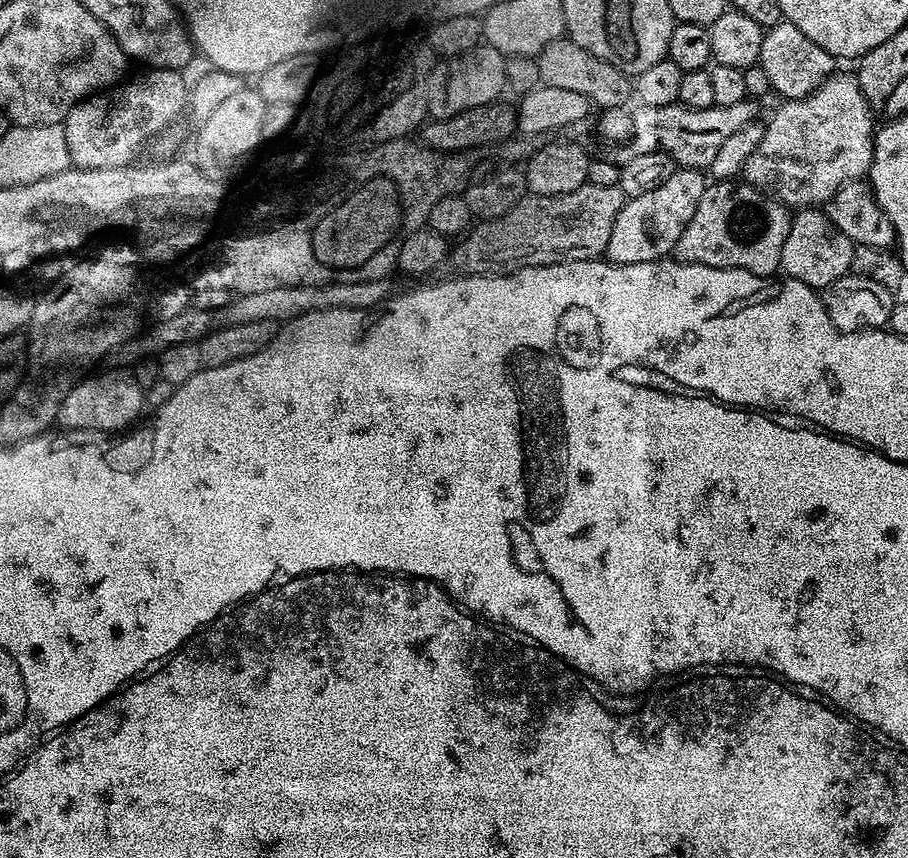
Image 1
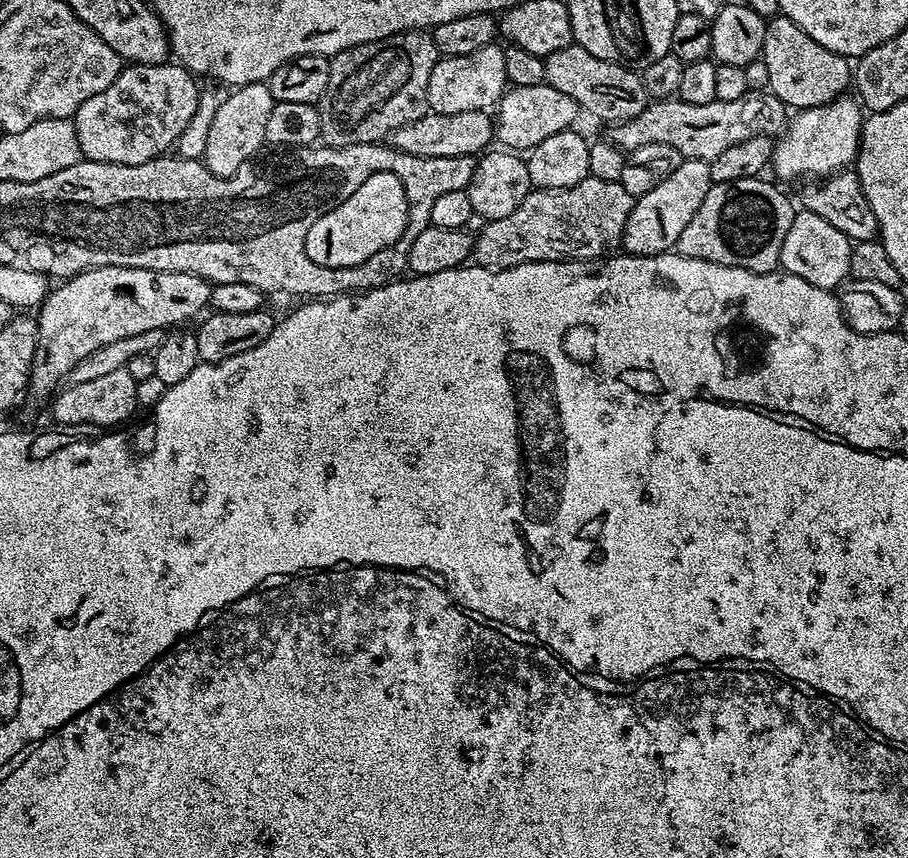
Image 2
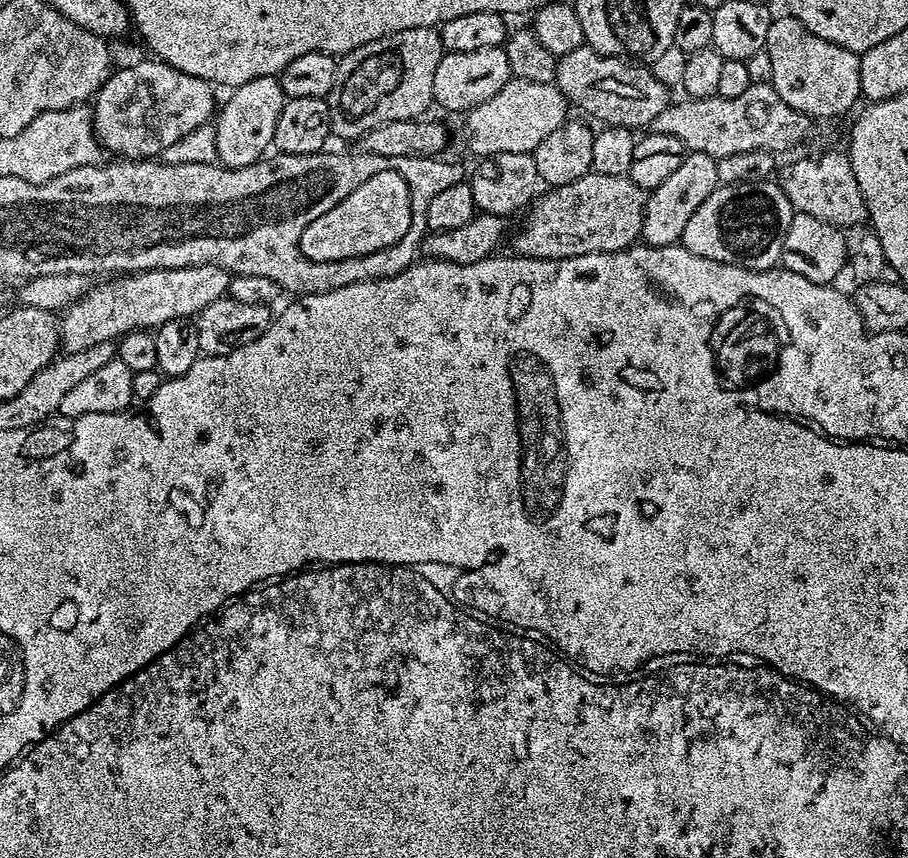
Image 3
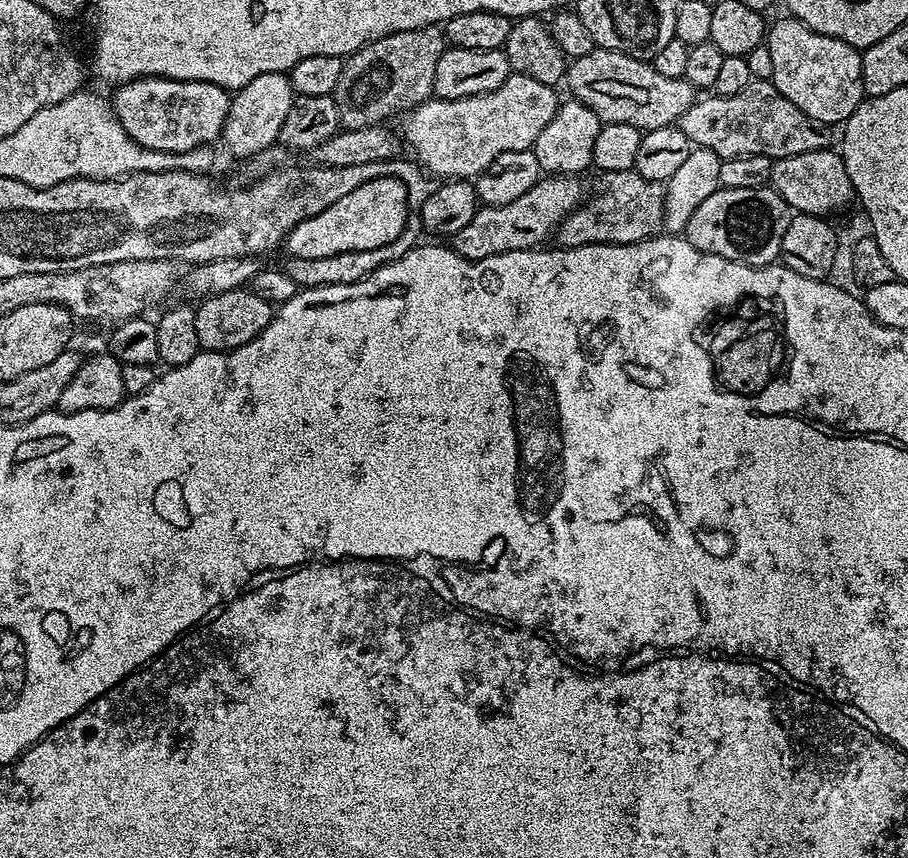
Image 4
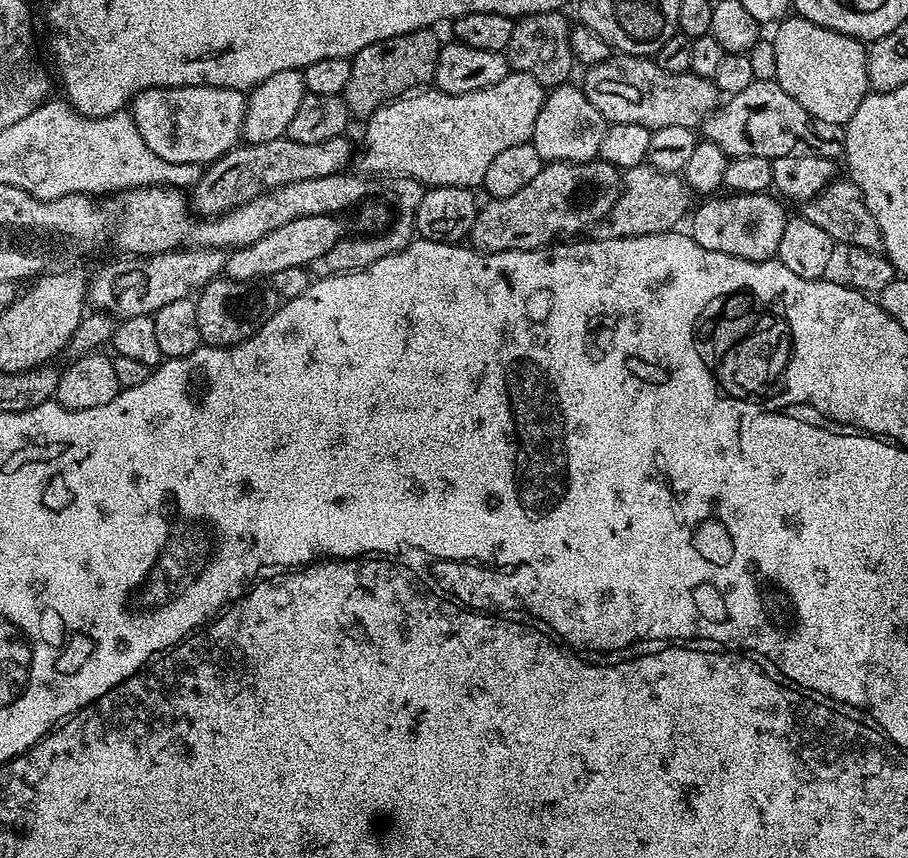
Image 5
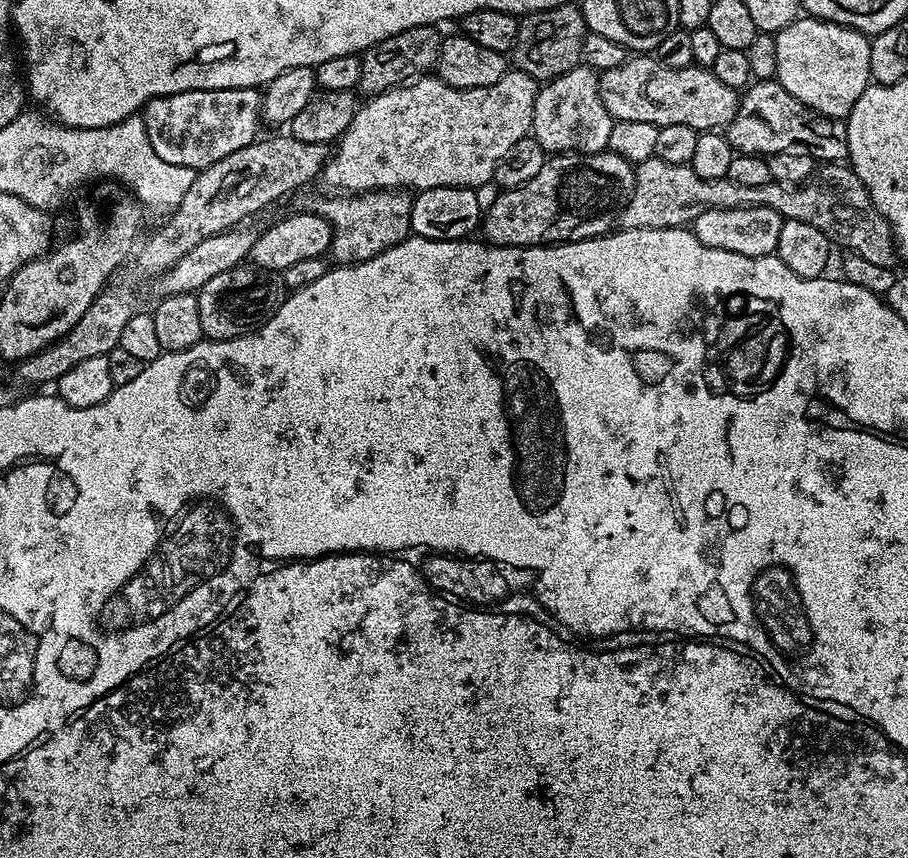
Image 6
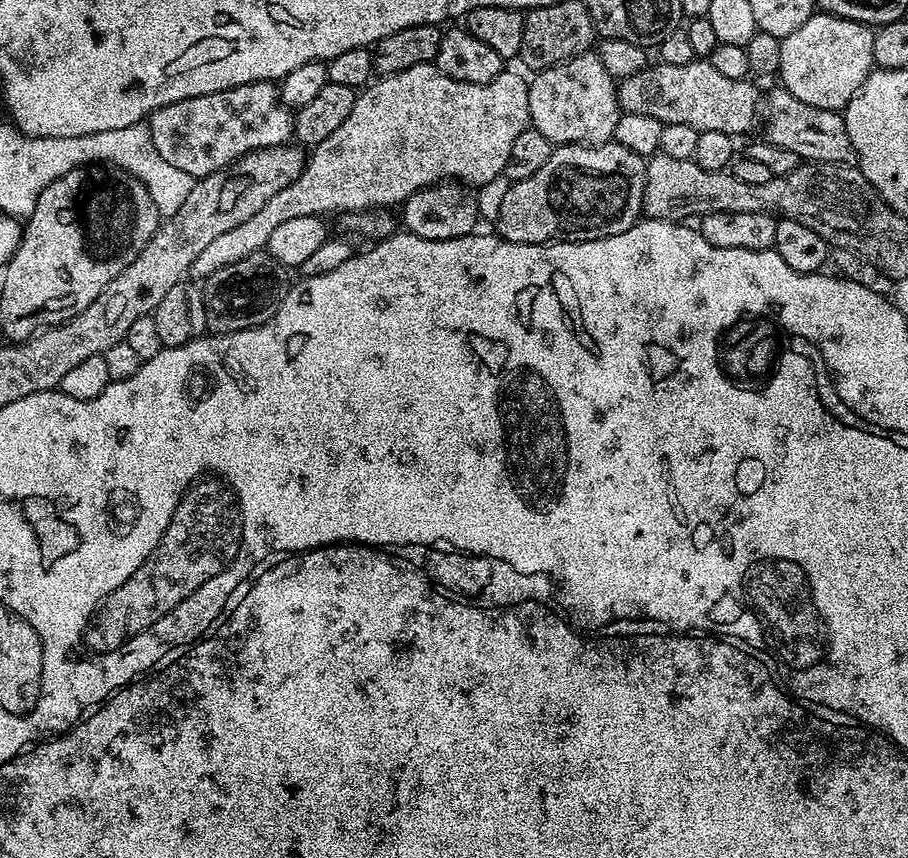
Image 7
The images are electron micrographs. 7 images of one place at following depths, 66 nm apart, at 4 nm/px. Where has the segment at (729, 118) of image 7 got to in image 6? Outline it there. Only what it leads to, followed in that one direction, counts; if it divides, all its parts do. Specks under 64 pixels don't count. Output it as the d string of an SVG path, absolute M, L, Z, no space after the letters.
M648 54L633 55L622 66L599 73L598 79L602 104L613 121L650 122L659 129L685 124L695 132L710 132L727 129L740 105L741 93L725 86L712 69L693 66L670 70Z

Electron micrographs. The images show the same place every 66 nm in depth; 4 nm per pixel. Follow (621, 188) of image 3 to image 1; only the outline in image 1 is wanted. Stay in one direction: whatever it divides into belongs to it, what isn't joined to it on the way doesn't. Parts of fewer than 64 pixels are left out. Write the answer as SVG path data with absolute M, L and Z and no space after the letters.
M589 183L578 186L578 190L570 190L570 194L525 194L506 214L477 223L477 228L473 227L459 241L461 244L451 249L450 264L456 267L457 273L466 276L494 276L517 272L519 268L595 260L607 251L614 218L618 218L618 210L622 210L625 199L619 186Z

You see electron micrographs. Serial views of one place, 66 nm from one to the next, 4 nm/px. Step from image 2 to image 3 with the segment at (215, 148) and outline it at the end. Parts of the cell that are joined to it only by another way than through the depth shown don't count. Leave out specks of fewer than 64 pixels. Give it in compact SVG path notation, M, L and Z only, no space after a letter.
M259 76L253 80L247 80L244 84L239 85L235 89L236 92L224 104L224 109L219 109L218 115L215 117L214 123L216 126L216 155L219 163L225 169L247 168L255 165L260 155L267 148L270 148L272 139L274 138L274 130L278 122L278 114L282 110L286 99L279 79L276 76Z

